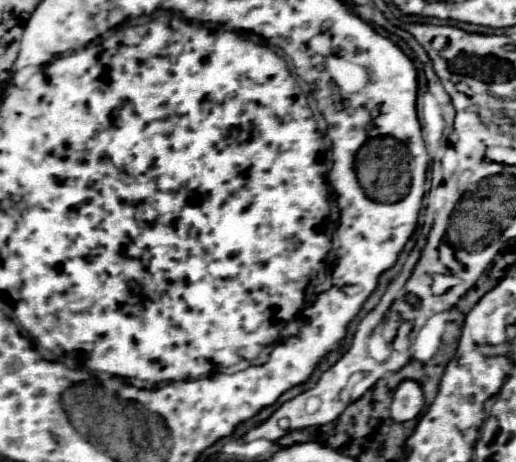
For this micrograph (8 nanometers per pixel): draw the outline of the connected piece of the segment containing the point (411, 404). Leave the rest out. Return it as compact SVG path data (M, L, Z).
M403 380L393 392L390 406L391 418L396 422L405 422L415 418L423 408L423 390L415 380Z

